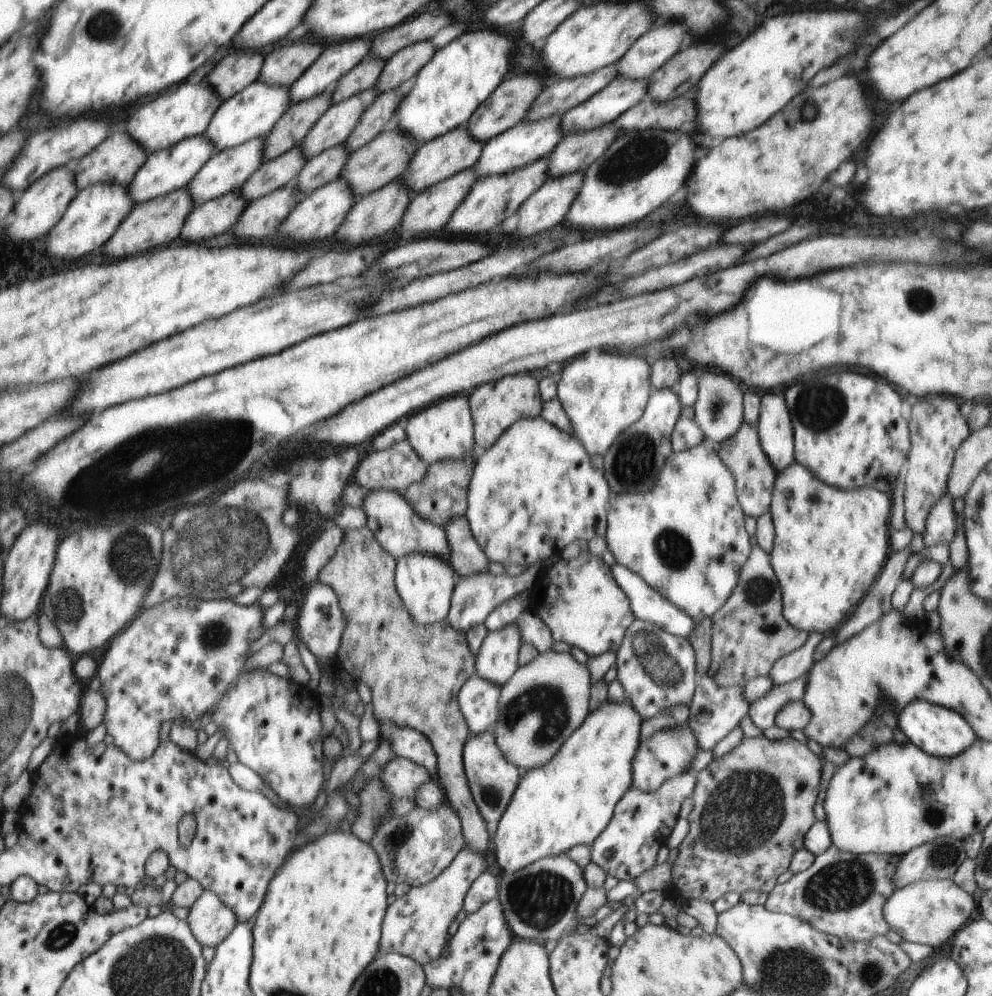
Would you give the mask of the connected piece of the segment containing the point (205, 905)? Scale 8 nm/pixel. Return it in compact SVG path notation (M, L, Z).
M205 890L189 908L186 920L202 946L216 948L236 928L237 915L214 891Z

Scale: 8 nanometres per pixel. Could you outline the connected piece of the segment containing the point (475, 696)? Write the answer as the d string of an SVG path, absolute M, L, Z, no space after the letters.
M478 674L462 685L458 704L466 719L470 735L494 728L501 688L498 683L487 681Z

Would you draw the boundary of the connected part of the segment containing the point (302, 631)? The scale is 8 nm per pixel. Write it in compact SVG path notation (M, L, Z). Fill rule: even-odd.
M320 582L312 585L304 596L296 621L299 638L306 644L308 650L318 659L333 661L339 651L341 638L347 625L345 614L339 605L339 598L334 589Z

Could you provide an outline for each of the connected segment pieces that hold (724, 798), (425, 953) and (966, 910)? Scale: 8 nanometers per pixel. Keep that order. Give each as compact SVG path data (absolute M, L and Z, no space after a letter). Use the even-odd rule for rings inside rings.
M766 736L747 738L744 737L742 742L732 750L728 752L726 756L722 758L713 758L710 764L706 766L702 771L695 774L696 784L691 797L694 799L694 807L688 816L689 830L686 834L686 838L702 838L702 846L678 846L678 856L672 864L672 891L678 896L678 902L683 907L686 906L690 900L704 900L704 902L710 902L714 904L716 900L722 898L728 892L736 892L739 895L748 895L751 893L754 886L762 886L762 876L760 872L766 872L766 892L770 892L777 884L778 877L783 872L789 869L792 857L795 852L803 847L804 836L812 824L816 822L814 817L814 804L816 804L816 798L818 798L818 792L820 792L822 781L822 764L820 758L816 753L813 753L807 744L802 744L798 740L794 740L792 737L784 738L784 740L770 740Z
M464 847L454 860L434 880L422 886L411 887L409 892L387 906L382 926L379 950L398 953L412 958L419 965L436 960L450 935L448 927L463 908L471 884L486 871L486 857L470 847Z
M950 878L920 880L895 890L884 905L883 915L888 928L894 930L902 940L926 944L933 949L952 939L966 924L974 910L974 904L976 902L972 899L972 895L956 886Z

